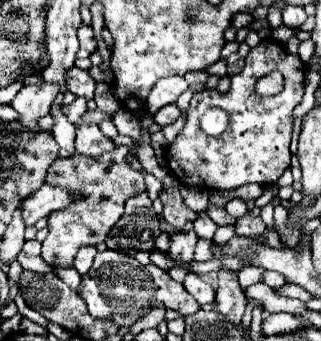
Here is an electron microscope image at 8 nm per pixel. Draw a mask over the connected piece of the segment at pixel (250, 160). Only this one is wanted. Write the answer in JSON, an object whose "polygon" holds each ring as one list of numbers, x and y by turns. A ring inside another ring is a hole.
{"polygon":[[270,38,262,40,256,48,250,48,246,56,246,66,242,72,234,74,230,80,230,90,220,94,218,90,204,90,192,96,190,108,186,110,186,124,176,140,168,148,168,168,186,184,186,186,202,186,202,188,216,188,216,190,234,190,238,186,256,182,256,184,274,184,284,170,290,166,290,140,292,140,292,110,300,104,304,94,304,62,296,54,288,54,286,48],[272,70,280,70,284,76,284,90,278,96,258,96,254,84,260,76,266,76],[218,106,228,112,228,128,218,136,206,136,200,128,200,116,206,108]]}

